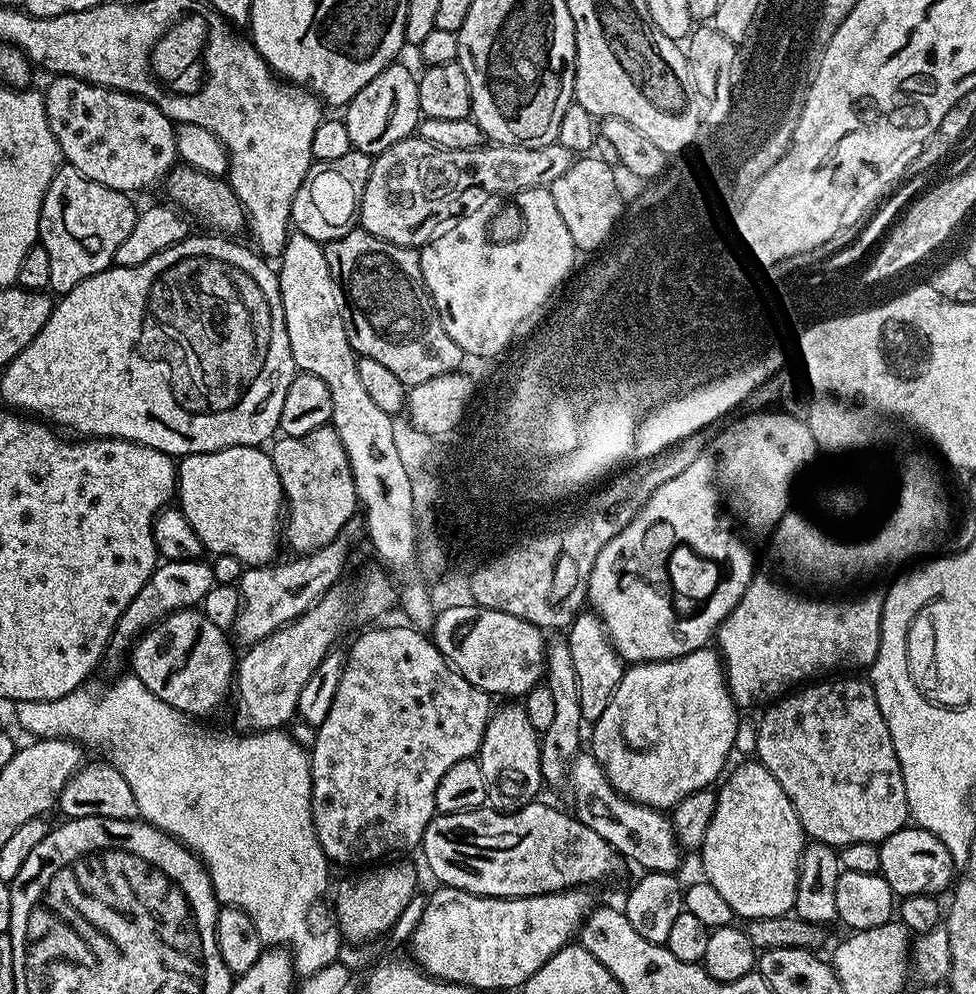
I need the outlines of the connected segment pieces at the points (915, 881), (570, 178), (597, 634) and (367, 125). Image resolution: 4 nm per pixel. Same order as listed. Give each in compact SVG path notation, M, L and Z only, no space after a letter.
M915 826L900 828L894 834L890 834L890 838L880 841L878 847L879 873L886 878L886 882L890 882L893 893L897 897L903 898L914 894L936 896L944 887L947 889L953 883L954 865L950 850L946 850L940 839L925 828Z
M584 154L573 159L570 170L566 170L562 178L554 178L550 186L554 206L558 206L558 214L562 214L562 222L566 222L566 230L570 230L570 238L574 238L581 253L595 253L604 248L617 230L626 200L620 197L620 184L616 181L616 175L617 169Z
M591 610L581 611L572 621L566 639L570 646L570 658L574 661L574 674L578 674L578 706L582 710L582 718L585 722L594 722L602 718L606 706L610 706L610 698L624 677L625 661L612 649L600 617Z
M393 62L378 73L354 98L342 112L346 130L350 134L353 149L365 152L370 157L377 157L385 152L394 142L402 142L417 131L422 119L418 102L418 86L420 81L417 73L411 72L401 62Z

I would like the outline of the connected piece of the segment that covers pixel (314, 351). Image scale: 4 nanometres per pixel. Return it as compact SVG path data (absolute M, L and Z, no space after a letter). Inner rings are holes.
M293 231L284 252L278 257L278 275L286 334L290 338L290 354L294 354L294 362L300 372L322 378L330 390L330 424L336 429L348 455L356 492L368 492L368 488L384 488L384 474L388 474L390 482L396 482L396 478L402 474L398 474L396 468L390 472L392 462L396 462L390 448L390 432L398 432L398 428L393 417L388 416L386 410L379 408L370 399L362 378L358 378L358 357L350 346L350 338L346 338L340 291L336 289L330 266L326 266L326 254L321 241ZM384 464L388 464L388 472L384 472Z

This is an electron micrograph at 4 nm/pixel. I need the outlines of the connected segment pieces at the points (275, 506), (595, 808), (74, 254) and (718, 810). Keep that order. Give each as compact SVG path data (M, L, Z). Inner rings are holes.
M263 447L223 448L217 452L186 456L179 461L178 507L213 557L232 555L244 566L273 563L277 559L276 547L282 544L282 509L285 504L282 482L271 455Z
M581 750L576 753L568 769L567 783L572 784L572 792L576 795L576 819L590 826L594 834L606 838L608 845L625 861L633 860L644 872L677 871L682 849L676 842L671 819L661 809L628 800L618 790L614 790L591 751Z
M62 166L56 171L42 202L38 241L50 257L48 288L53 293L68 292L78 282L113 267L118 246L134 230L138 208L132 205L132 200L127 192L90 182L77 168Z
M748 758L743 762L745 762L745 764L738 765L732 773L730 773L731 771L727 773L727 776L729 775L728 781L726 781L726 776L726 779L719 785L718 791L716 792L714 818L710 818L710 828L706 830L706 838L698 850L700 864L704 867L702 876L703 879L710 882L710 886L714 886L714 890L718 890L718 894L722 894L722 898L726 898L726 902L730 902L733 913L735 913L737 917L744 916L743 919L745 921L757 920L758 918L787 916L796 907L796 883L800 877L800 859L806 847L804 827L802 826L802 822L798 822L798 814L794 810L790 798L786 798L786 790L782 790L782 786L778 786L778 778L774 778L774 774L770 774L770 770L766 770L766 766L757 762L755 759Z

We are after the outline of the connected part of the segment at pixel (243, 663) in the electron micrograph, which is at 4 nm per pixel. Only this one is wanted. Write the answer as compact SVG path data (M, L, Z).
M383 567L368 568L364 572L364 578L357 584L356 589L351 592L343 586L332 587L324 597L304 614L286 625L282 625L276 632L264 637L256 644L247 649L245 656L239 657L236 665L234 700L236 696L236 720L241 724L241 729L255 730L263 734L269 730L280 730L285 727L288 719L296 716L298 698L302 695L302 688L306 682L310 682L310 674L318 670L322 658L337 647L336 639L343 634L344 628L352 623L367 625L376 622L379 616L384 616L398 604L398 588L393 577Z

